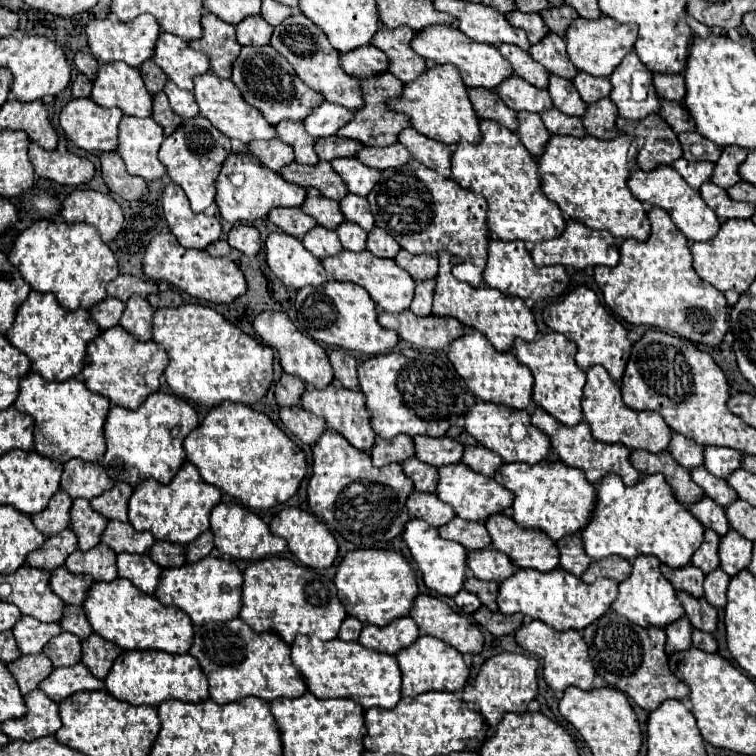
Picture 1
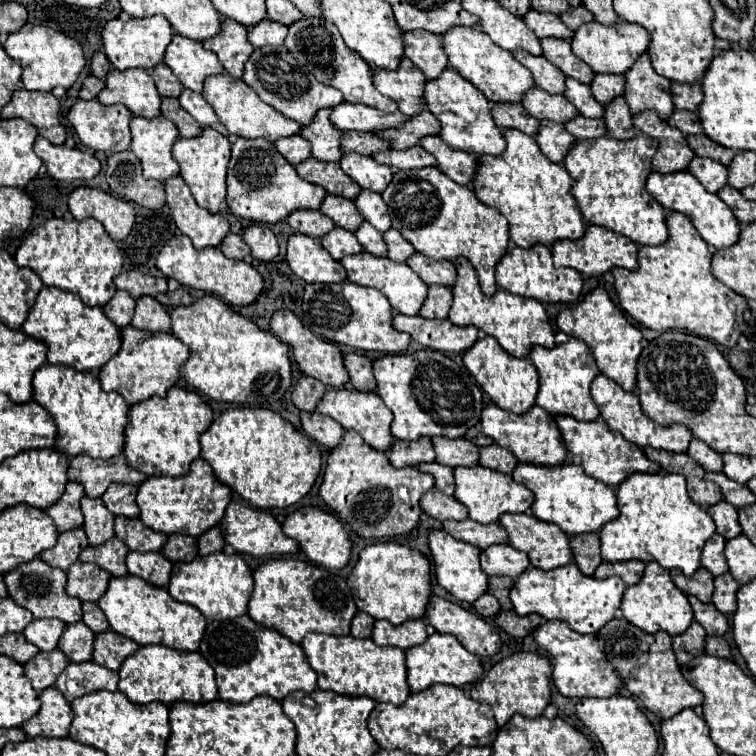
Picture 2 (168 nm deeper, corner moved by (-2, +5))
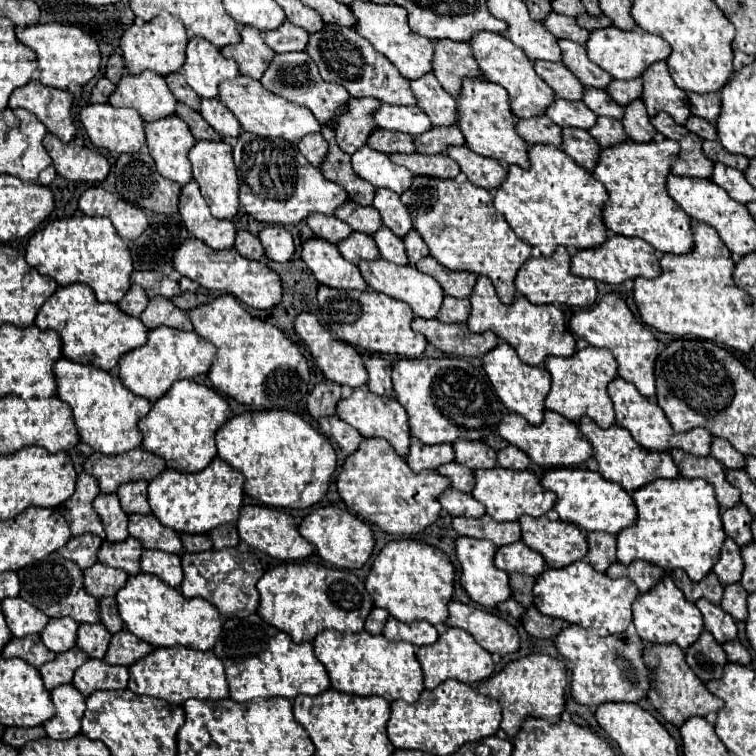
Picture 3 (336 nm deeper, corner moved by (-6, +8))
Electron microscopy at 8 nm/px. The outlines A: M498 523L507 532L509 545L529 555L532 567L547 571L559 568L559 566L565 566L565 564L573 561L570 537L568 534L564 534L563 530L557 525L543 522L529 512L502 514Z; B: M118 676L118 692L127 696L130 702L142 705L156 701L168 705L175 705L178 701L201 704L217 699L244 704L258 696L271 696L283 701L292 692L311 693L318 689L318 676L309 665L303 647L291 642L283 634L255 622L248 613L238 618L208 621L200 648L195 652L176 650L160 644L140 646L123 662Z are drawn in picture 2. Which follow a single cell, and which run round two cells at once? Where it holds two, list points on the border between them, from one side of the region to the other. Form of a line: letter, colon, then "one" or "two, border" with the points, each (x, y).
A: one
B: two, border (198, 650), (214, 671), (218, 698)

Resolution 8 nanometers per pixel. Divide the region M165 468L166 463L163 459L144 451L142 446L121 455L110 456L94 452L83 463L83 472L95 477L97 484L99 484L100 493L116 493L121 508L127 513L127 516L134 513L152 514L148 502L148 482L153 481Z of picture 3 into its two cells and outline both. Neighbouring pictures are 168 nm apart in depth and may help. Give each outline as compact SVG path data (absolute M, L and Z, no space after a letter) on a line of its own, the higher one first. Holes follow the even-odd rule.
M142 446L121 455L94 452L85 463L83 472L95 477L100 493L113 494L123 483L153 481L166 468L163 459L144 451Z
M145 480L130 481L117 488L116 497L127 516L134 513L152 514L147 489L148 482Z

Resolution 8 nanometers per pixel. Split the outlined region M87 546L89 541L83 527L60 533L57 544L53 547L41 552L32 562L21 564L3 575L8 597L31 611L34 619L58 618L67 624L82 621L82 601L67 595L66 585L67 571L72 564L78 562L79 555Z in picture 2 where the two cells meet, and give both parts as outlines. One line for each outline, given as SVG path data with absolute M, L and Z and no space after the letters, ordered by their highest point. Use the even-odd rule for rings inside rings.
M83 527L67 530L59 534L57 544L41 552L38 557L53 568L68 571L72 564L78 562L79 555L87 546L89 541Z
M37 557L32 562L21 564L11 572L4 574L3 579L8 590L8 597L31 611L34 619L58 618L67 624L82 621L82 601L67 595L67 571L53 568Z

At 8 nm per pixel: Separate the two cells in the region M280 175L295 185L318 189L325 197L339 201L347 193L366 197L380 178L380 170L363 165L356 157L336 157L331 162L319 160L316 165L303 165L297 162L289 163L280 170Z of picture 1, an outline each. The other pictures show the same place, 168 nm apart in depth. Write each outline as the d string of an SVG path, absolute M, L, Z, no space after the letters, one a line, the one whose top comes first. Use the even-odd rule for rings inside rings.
M336 157L330 162L344 181L348 193L366 197L380 178L380 170L363 165L356 157Z
M319 160L316 165L292 162L280 170L280 175L289 183L318 189L325 197L335 201L339 201L348 193L344 181L327 161Z

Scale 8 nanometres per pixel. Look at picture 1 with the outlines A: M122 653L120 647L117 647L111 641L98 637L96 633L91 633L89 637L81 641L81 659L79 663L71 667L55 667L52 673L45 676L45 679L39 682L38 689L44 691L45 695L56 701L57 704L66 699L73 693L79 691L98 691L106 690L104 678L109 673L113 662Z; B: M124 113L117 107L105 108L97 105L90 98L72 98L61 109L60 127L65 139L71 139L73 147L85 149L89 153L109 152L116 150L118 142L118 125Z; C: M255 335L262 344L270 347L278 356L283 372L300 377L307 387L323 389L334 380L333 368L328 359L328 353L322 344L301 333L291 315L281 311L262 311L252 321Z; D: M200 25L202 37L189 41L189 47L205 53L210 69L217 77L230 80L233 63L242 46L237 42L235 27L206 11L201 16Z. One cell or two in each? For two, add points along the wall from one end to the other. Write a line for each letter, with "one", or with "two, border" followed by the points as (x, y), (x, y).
A: two, border (79, 662), (95, 676), (103, 680)
B: one
C: one
D: one

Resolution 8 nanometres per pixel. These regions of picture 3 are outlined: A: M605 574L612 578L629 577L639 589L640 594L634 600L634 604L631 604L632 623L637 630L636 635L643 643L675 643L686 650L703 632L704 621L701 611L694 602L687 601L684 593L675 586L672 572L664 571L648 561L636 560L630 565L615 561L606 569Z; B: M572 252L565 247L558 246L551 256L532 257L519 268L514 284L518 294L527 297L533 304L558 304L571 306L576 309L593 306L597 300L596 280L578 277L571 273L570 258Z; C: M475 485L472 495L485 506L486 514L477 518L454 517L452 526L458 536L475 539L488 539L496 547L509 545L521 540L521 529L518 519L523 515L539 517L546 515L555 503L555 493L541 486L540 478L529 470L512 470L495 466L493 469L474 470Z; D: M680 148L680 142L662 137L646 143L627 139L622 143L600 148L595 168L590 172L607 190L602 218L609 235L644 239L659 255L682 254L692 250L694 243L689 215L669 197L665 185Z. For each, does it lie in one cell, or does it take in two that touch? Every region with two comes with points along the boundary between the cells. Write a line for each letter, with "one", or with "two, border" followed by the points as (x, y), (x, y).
A: two, border (664, 571), (650, 588), (640, 593)
B: one
C: two, border (486, 514), (499, 521), (517, 521)
D: one

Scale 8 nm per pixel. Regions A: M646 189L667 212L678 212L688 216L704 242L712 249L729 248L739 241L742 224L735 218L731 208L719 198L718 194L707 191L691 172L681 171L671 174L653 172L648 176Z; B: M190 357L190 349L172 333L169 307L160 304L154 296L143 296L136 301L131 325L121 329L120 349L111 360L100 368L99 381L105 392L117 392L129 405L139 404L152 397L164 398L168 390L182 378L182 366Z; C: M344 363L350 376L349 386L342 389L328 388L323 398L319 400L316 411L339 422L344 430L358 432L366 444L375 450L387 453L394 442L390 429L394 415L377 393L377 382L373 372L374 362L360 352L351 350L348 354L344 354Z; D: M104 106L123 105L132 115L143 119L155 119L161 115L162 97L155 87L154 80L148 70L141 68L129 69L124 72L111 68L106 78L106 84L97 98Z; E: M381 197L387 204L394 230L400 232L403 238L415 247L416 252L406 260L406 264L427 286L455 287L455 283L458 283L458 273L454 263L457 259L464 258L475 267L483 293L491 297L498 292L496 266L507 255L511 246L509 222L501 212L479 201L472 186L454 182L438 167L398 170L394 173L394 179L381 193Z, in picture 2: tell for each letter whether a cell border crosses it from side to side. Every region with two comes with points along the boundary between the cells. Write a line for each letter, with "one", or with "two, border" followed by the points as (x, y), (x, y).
A: one
B: two, border (130, 325), (139, 329), (171, 333)
C: two, border (349, 386), (354, 386), (361, 391), (374, 391), (376, 393)
D: one
E: two, border (416, 251), (436, 262), (447, 259), (453, 263)

